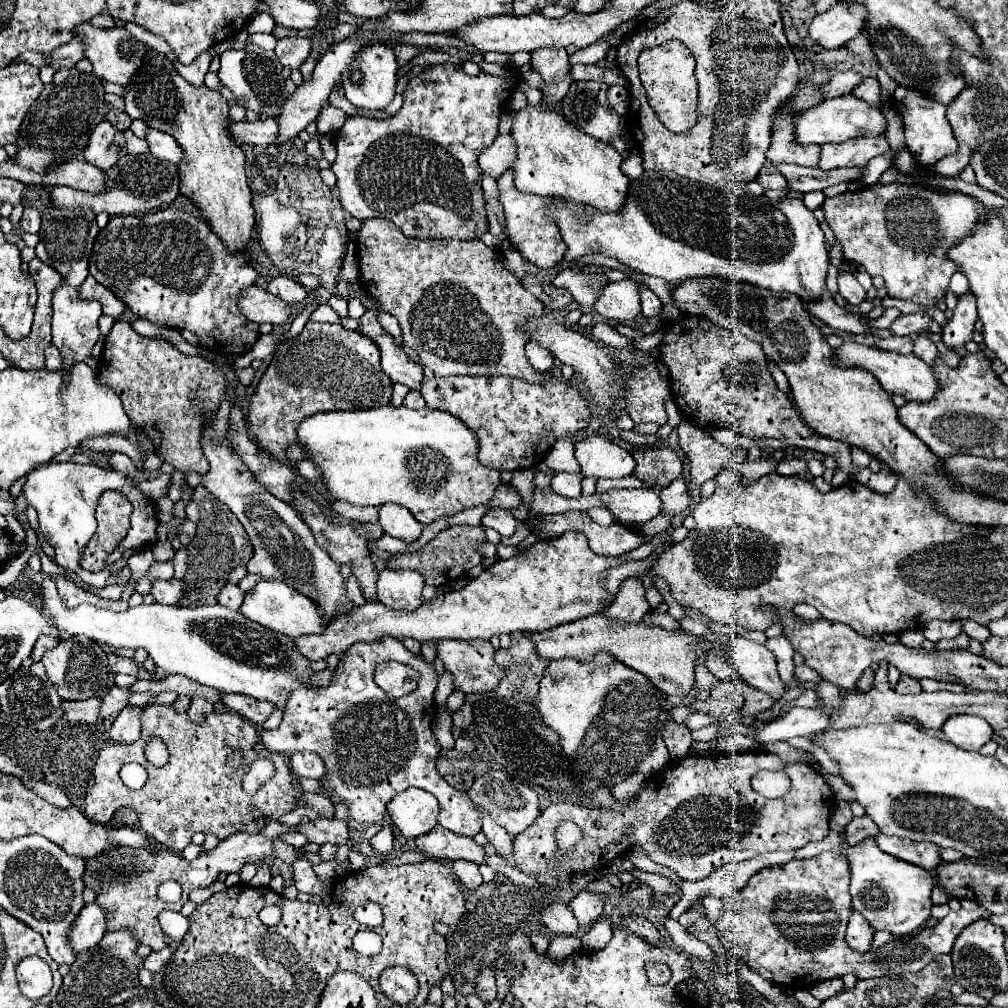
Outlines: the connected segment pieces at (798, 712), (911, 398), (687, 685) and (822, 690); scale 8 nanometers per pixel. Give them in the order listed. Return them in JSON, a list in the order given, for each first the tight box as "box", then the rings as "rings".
[{"box":[755,706,831,742],"rings":[[[793,706],[783,718],[769,722],[765,728],[755,732],[757,742],[777,742],[795,736],[811,736],[819,730],[825,730],[831,724],[831,718],[821,708],[799,708]]]},{"box":[835,342,939,402],"rings":[[[845,342],[843,346],[837,348],[835,362],[841,366],[859,366],[859,368],[873,372],[873,376],[879,380],[879,384],[889,394],[899,394],[907,402],[929,402],[935,398],[935,394],[939,390],[939,382],[935,378],[933,368],[913,354],[901,356],[901,354],[893,354],[893,352],[883,352],[883,350],[873,348],[873,346],[863,346],[857,342]]]},{"box":[529,614,709,696],"rings":[[[603,614],[589,616],[589,618],[583,618],[577,622],[569,622],[565,626],[557,626],[547,632],[529,634],[529,638],[535,642],[537,656],[545,658],[545,660],[573,658],[579,662],[589,662],[599,652],[607,652],[615,660],[623,662],[625,666],[645,674],[661,692],[675,694],[675,696],[685,696],[693,688],[693,682],[695,682],[693,666],[695,666],[695,658],[697,658],[695,652],[709,650],[707,642],[703,642],[701,638],[695,638],[683,630],[667,632],[657,626],[643,626],[641,622],[619,624],[619,622],[607,620]]]},{"box":[817,682,841,708],"rings":[[[819,682],[817,696],[823,700],[825,706],[829,706],[829,708],[841,708],[841,702],[837,698],[837,686],[833,686],[829,682]]]}]

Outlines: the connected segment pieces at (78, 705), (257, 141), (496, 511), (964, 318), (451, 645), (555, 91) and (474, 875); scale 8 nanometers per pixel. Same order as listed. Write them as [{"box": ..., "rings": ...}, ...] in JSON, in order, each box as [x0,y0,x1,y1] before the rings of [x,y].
[{"box":[63,698,103,724],"rings":[[[89,698],[83,702],[63,702],[63,716],[69,722],[87,722],[87,724],[103,722],[103,718],[99,716],[101,702],[103,702],[101,698]]]},{"box":[229,118,277,146],"rings":[[[273,118],[255,120],[255,122],[237,122],[229,124],[229,132],[239,144],[253,144],[253,146],[271,146],[277,142],[277,122]]]},{"box":[481,508,519,536],"rings":[[[491,508],[483,520],[481,520],[483,526],[487,528],[493,528],[497,530],[501,536],[513,536],[517,526],[519,526],[519,520],[511,514],[511,510],[505,510],[505,508]]]},{"box":[943,292,977,348],"rings":[[[965,292],[959,296],[957,308],[953,312],[953,318],[943,328],[943,342],[949,348],[963,348],[965,342],[973,338],[973,324],[977,320],[977,306],[971,292]]]},{"box":[437,640,501,692],"rings":[[[439,640],[437,642],[437,658],[443,662],[445,670],[453,676],[453,690],[457,692],[485,692],[493,690],[501,680],[501,670],[493,662],[495,648],[487,640]]]},{"box":[531,48,571,104],"rings":[[[539,48],[531,54],[531,66],[537,70],[543,80],[543,96],[549,104],[557,104],[569,90],[571,84],[571,66],[565,48]]]},{"box":[453,860,481,890],"rings":[[[455,860],[453,862],[453,872],[457,876],[457,880],[469,890],[475,890],[481,886],[481,874],[477,870],[477,864],[467,862],[467,860]]]}]

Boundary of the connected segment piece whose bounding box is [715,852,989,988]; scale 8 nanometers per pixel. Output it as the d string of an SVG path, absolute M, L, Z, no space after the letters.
M823 852L813 858L791 860L757 872L735 898L723 902L723 918L715 922L715 928L723 946L735 958L745 960L747 966L763 978L793 988L811 986L827 978L841 978L847 972L857 974L857 978L919 972L935 956L949 954L963 928L981 918L989 918L989 910L981 904L975 910L961 908L959 912L949 912L933 928L895 938L877 952L857 954L845 942L849 914L851 894L847 858L843 854Z

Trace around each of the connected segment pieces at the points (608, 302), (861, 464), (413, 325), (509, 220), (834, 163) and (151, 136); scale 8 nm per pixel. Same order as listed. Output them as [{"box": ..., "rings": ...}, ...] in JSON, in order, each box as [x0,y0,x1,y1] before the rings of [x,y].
[{"box":[593,278,641,320],"rings":[[[631,278],[607,282],[597,294],[593,310],[607,320],[635,320],[641,314],[637,282]]]},{"box":[851,446,872,469],"rings":[[[852,446],[851,449],[851,459],[854,468],[863,469],[868,467],[872,460],[872,456],[856,446]]]},{"box":[357,218,551,382],"rings":[[[375,218],[375,220],[365,220],[361,230],[359,230],[359,238],[357,238],[357,252],[359,252],[359,286],[373,296],[381,310],[393,314],[399,320],[399,326],[403,330],[403,342],[405,346],[417,350],[417,354],[421,356],[423,364],[431,368],[431,372],[435,376],[453,376],[453,374],[467,374],[467,376],[481,376],[481,374],[505,374],[505,376],[513,376],[513,378],[521,378],[527,382],[541,382],[547,376],[551,376],[551,372],[535,372],[527,358],[525,358],[525,342],[529,340],[529,330],[527,330],[527,322],[531,322],[533,318],[541,318],[543,314],[543,304],[541,300],[537,300],[531,292],[527,292],[527,288],[521,284],[519,278],[515,278],[509,270],[505,270],[503,266],[503,256],[497,250],[491,250],[489,246],[485,246],[481,240],[415,240],[415,238],[407,238],[397,226],[393,226],[393,222],[383,220],[383,218]]]},{"box":[497,172,565,268],"rings":[[[505,172],[497,180],[497,186],[499,186],[497,198],[505,210],[505,230],[507,230],[507,240],[511,248],[517,250],[527,262],[531,262],[537,268],[555,268],[565,254],[565,242],[555,222],[549,220],[545,214],[545,208],[549,206],[549,198],[519,192],[513,184],[513,172]]]},{"box":[821,134,889,170],"rings":[[[881,134],[881,138],[849,138],[841,144],[825,144],[821,146],[821,170],[833,168],[857,168],[865,166],[871,158],[889,152],[889,140]]]},{"box":[145,130,185,168],"rings":[[[149,130],[145,140],[149,142],[149,152],[161,160],[167,160],[167,162],[173,162],[177,168],[183,166],[183,160],[185,160],[185,154],[181,150],[181,146],[175,142],[175,138],[171,138],[169,134],[165,132],[159,132],[159,130]]]}]

